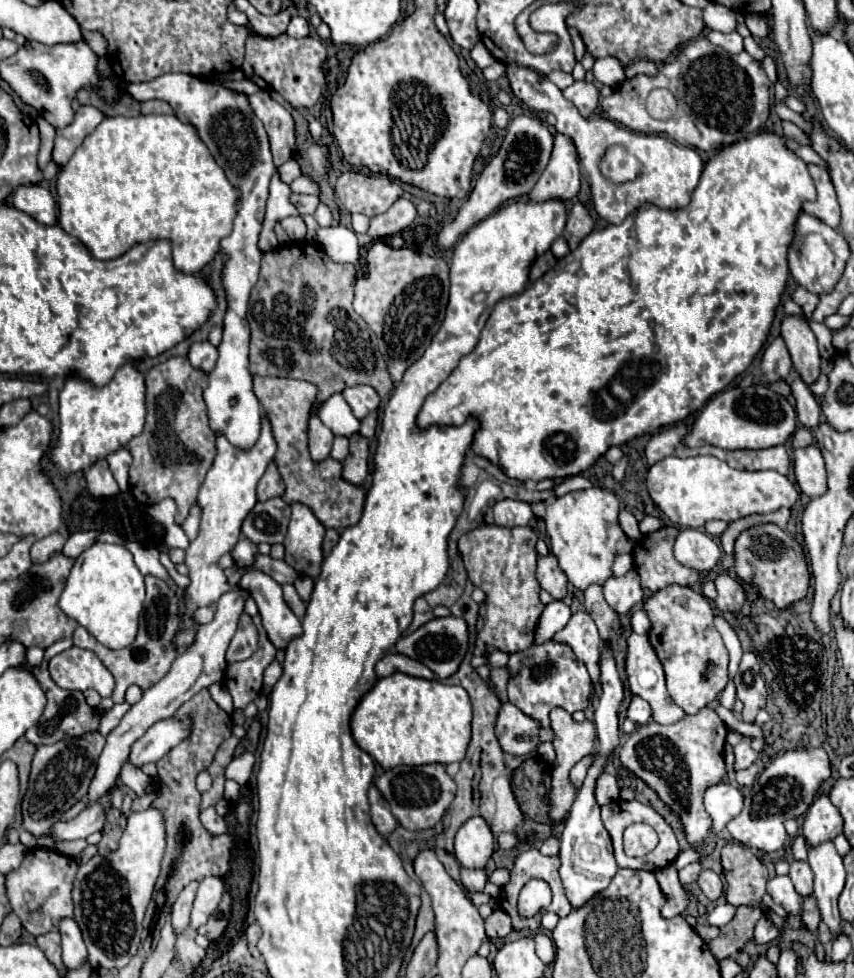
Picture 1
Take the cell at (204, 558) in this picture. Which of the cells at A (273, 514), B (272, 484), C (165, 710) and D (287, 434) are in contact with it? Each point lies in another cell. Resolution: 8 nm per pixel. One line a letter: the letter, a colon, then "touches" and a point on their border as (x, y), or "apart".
A: touches (244, 519)
B: touches (259, 480)
C: touches (193, 638)
D: touches (272, 436)

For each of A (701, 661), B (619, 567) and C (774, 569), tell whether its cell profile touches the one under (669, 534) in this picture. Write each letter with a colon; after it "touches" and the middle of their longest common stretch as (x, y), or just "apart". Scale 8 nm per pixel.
A: touches (676, 584)
B: touches (632, 560)
C: apart

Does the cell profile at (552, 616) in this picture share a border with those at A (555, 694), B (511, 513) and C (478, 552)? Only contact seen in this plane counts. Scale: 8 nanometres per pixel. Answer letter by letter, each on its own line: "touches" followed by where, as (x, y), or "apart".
A: touches (543, 642)
B: apart
C: touches (538, 623)

